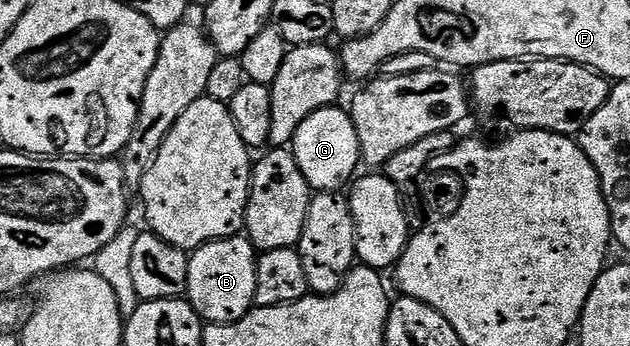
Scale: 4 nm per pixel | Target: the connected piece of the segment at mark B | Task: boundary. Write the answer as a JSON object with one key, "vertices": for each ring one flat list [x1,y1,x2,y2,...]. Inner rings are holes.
{"vertices":[[249,238,217,239,190,255,185,298,210,325,235,323,254,307,256,293,256,248]]}

